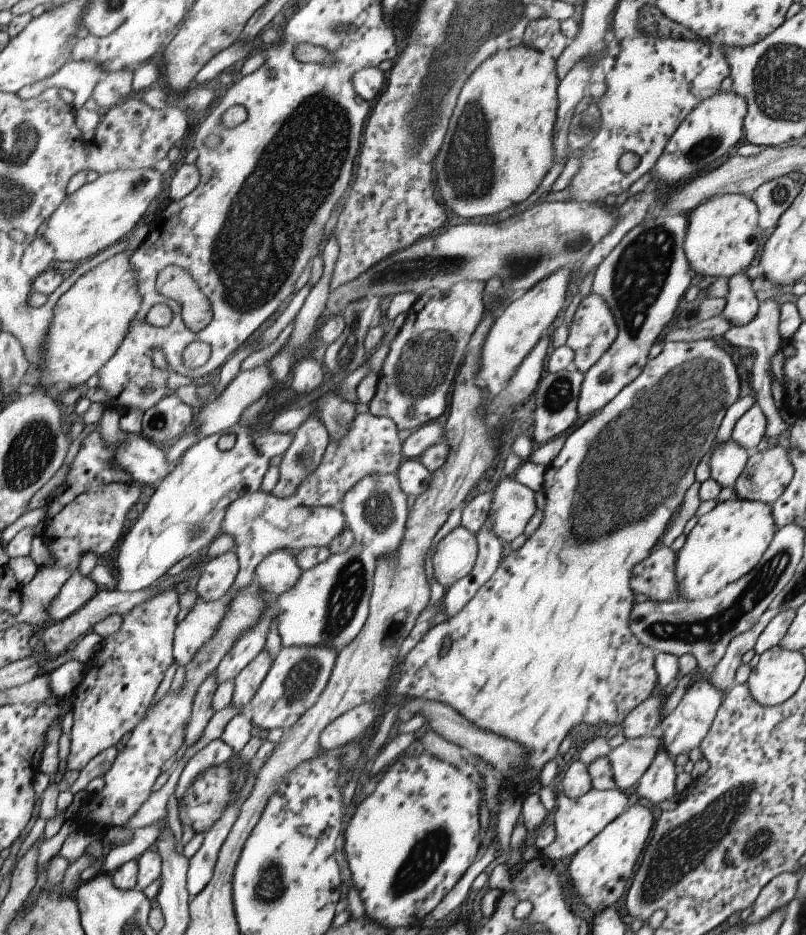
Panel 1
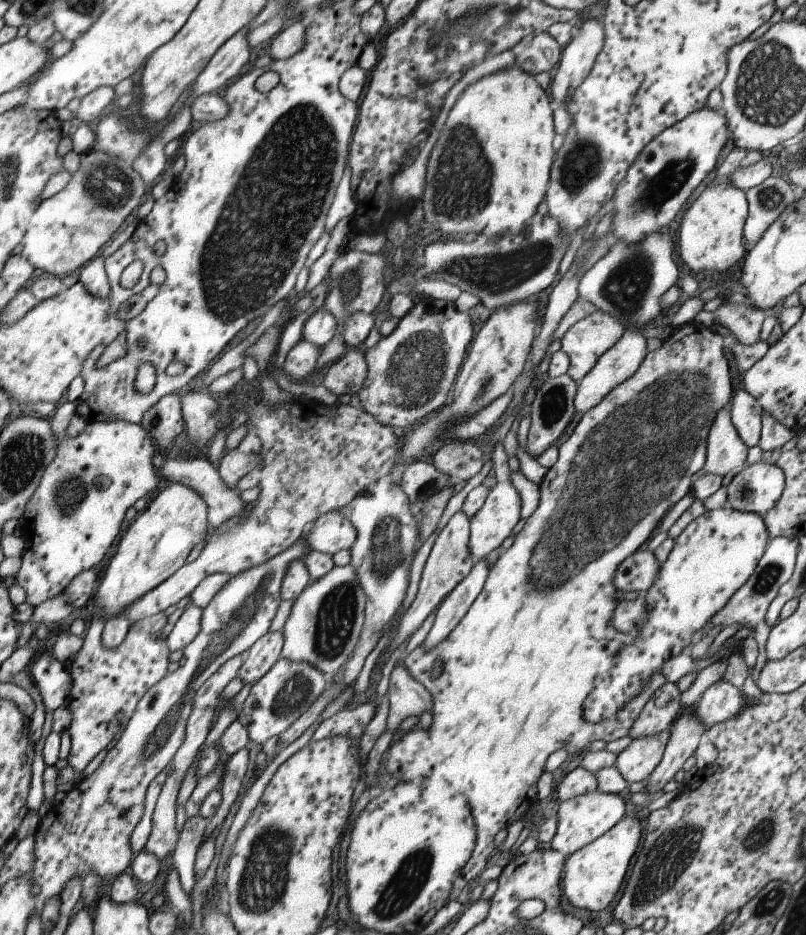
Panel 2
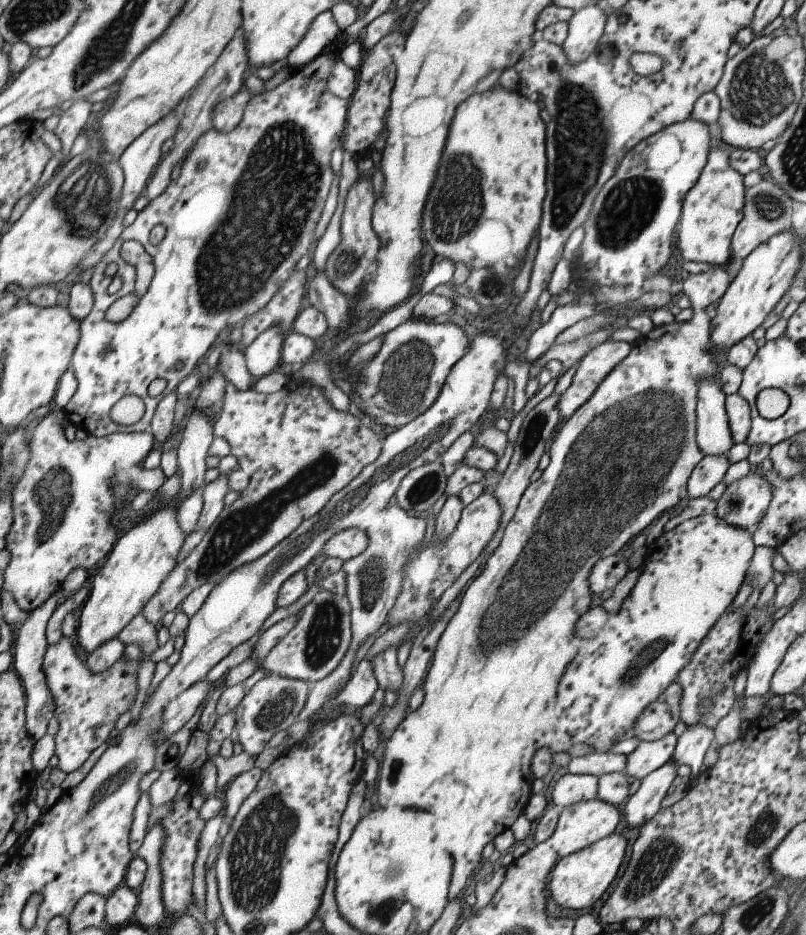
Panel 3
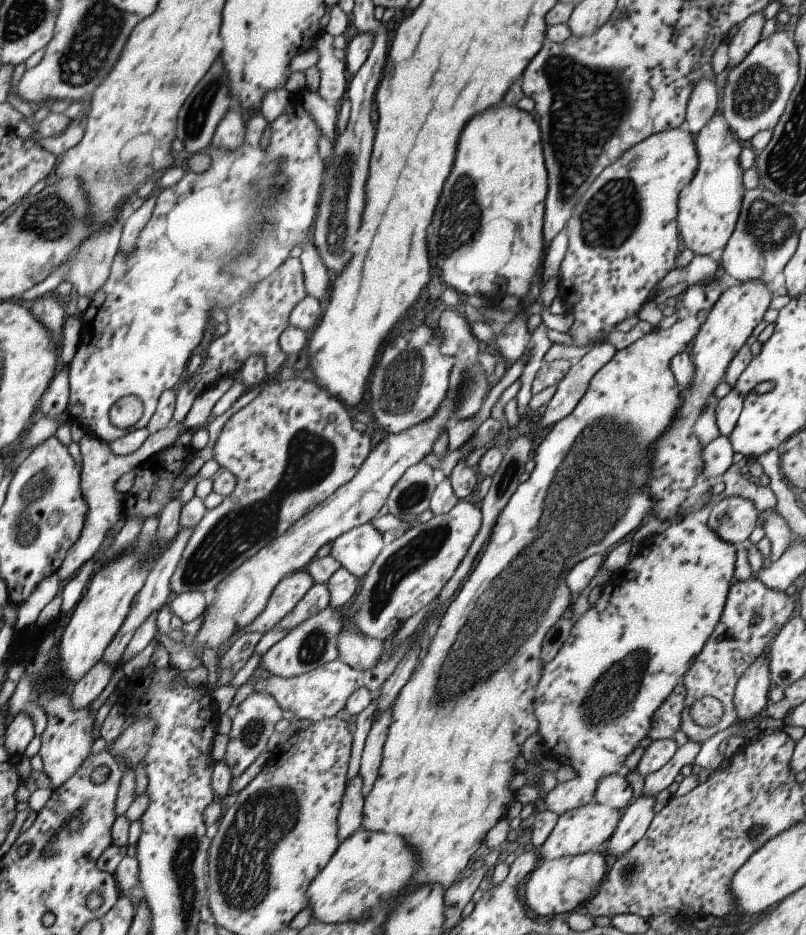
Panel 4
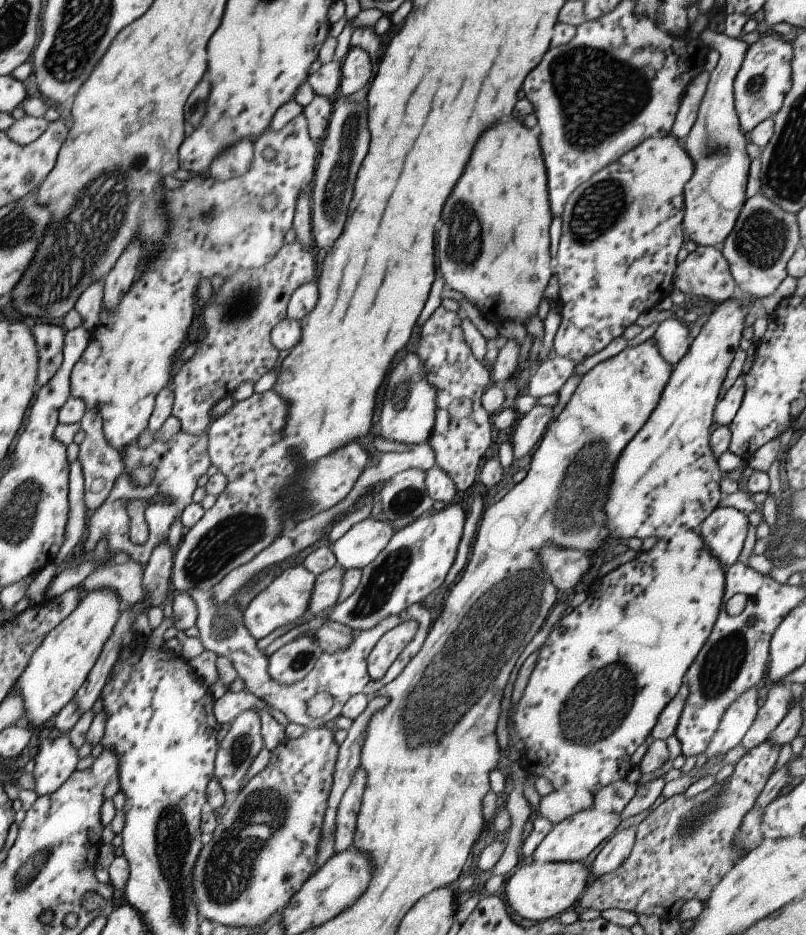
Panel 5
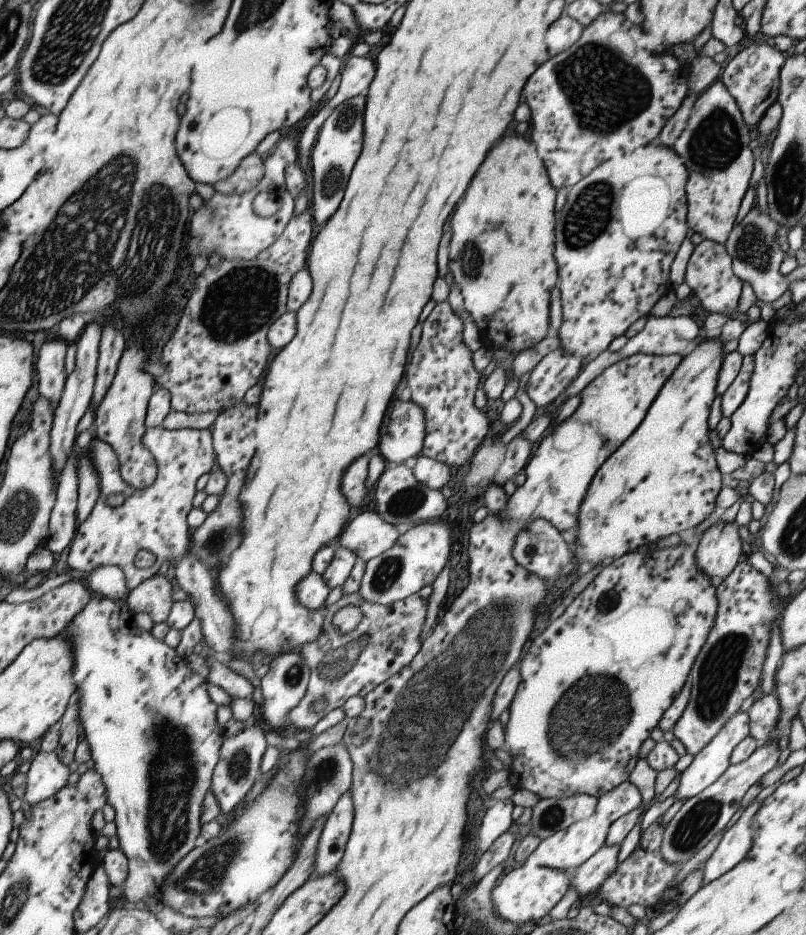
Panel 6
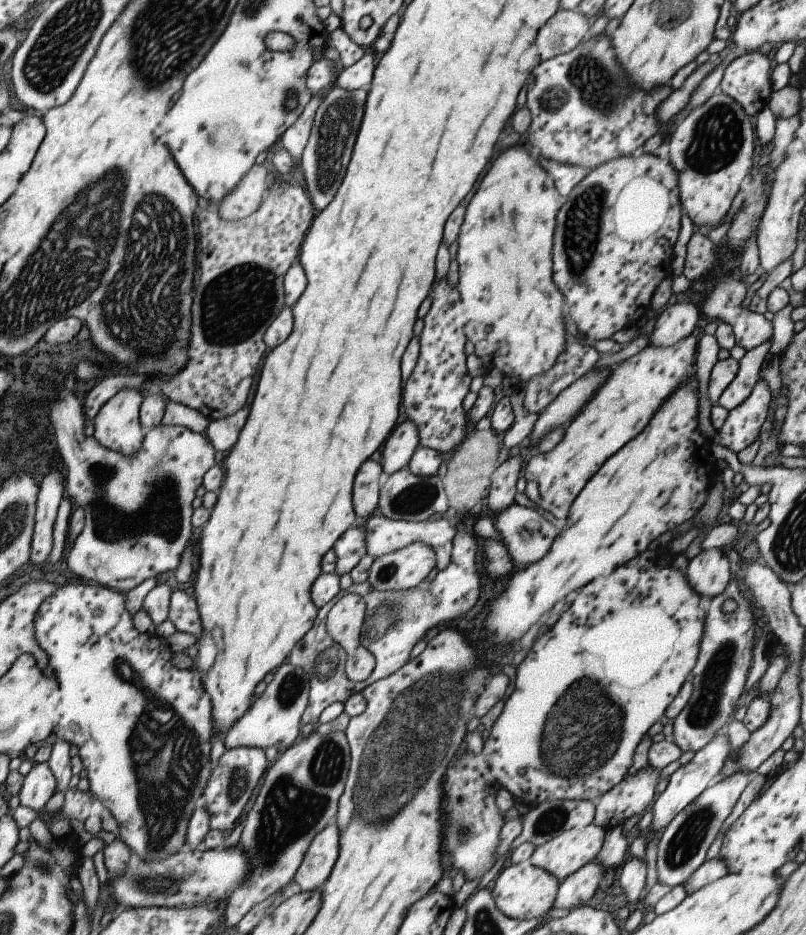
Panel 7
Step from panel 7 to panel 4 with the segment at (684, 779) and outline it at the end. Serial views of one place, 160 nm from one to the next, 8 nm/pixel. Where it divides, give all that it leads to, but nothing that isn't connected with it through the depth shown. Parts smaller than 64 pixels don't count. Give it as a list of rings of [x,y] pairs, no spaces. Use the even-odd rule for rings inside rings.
[[[766,655],[757,657],[737,679],[734,688],[736,718],[745,722],[765,708],[769,702],[767,692],[772,688],[768,671],[769,659]]]

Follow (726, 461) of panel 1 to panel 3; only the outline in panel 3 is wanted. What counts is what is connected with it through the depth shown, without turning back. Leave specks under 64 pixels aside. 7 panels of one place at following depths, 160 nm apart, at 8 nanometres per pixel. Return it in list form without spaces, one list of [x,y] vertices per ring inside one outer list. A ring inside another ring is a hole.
[[[699,381],[696,394],[695,440],[703,456],[725,455],[734,444],[724,407],[726,394],[717,381]]]

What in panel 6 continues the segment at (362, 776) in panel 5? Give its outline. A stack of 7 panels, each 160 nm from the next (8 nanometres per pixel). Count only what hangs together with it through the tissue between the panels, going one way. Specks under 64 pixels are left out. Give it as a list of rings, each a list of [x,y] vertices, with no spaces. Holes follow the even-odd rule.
[[[347,789],[337,799],[322,826],[312,876],[335,872],[351,830],[353,817],[352,798],[350,790]]]

